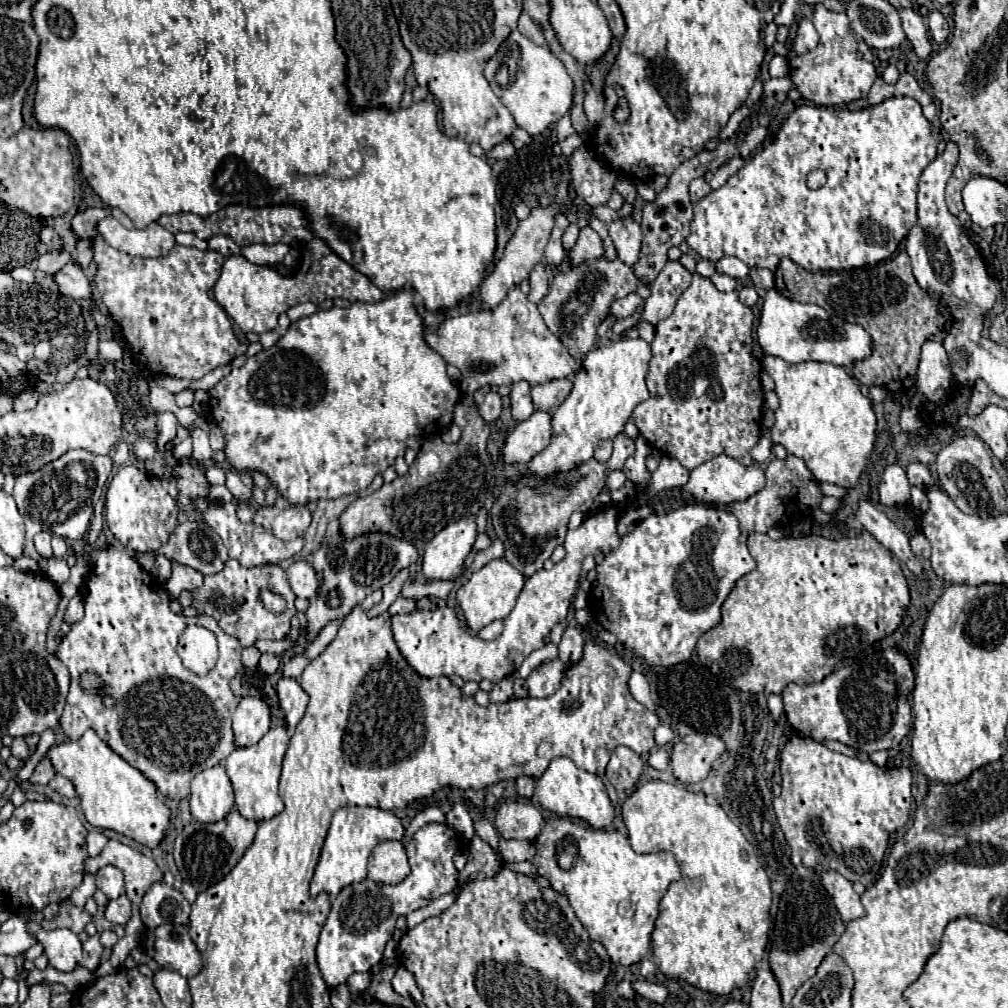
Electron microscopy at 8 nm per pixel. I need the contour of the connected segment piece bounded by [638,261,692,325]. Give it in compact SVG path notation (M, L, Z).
M668 261L650 287L652 295L646 299L638 321L648 321L650 325L656 325L658 321L666 319L674 311L676 301L690 285L690 281L692 275L688 273L688 269L684 269L678 261Z

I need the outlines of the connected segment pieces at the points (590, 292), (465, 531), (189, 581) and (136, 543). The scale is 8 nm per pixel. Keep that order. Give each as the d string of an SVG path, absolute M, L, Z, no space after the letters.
M600 257L592 263L582 263L576 269L566 269L560 275L556 275L550 293L540 301L538 309L548 329L564 343L570 355L580 361L588 351L594 349L596 329L602 323L602 319L608 315L610 303L626 297L628 293L634 293L640 285L648 285L648 283L638 279L632 267L620 263L618 259L606 261Z
M472 517L446 525L426 545L422 573L428 581L454 579L464 571L464 561L476 541L476 521Z
M172 565L172 577L166 583L166 589L172 599L178 599L182 591L194 591L204 583L204 575L186 565Z
M136 465L120 467L108 487L104 519L112 535L130 551L142 555L160 549L178 525L178 505L162 487L162 481Z

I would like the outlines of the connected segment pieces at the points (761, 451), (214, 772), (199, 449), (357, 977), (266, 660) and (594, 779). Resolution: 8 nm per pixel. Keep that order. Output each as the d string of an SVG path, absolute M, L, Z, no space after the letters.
M763 429L763 431L765 432L762 432L758 444L750 452L754 461L758 463L762 463L769 458L773 447L770 430Z
M222 765L200 771L192 779L190 813L200 823L216 823L234 807L232 783Z
M196 427L196 429L192 429L190 435L192 435L192 439L194 439L194 451L192 451L192 457L194 457L196 461L208 457L208 449L210 449L210 445L208 445L208 431Z
M366 971L366 973L354 973L350 979L348 979L348 988L351 994L358 994L360 991L366 991L370 987L374 979L374 973L372 971Z
M262 653L262 659L260 659L260 663L258 663L258 667L264 671L264 673L268 673L268 675L272 675L272 673L276 673L276 669L278 669L278 657L276 655L270 655L270 653Z
M556 757L550 761L544 775L536 781L536 793L540 797L540 805L560 817L576 817L592 825L594 829L602 829L612 823L614 807L608 799L604 783L598 775L578 769L570 759Z

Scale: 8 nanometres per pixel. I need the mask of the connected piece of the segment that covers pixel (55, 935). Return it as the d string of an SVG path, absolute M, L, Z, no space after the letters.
M26 921L26 929L28 933L40 941L44 945L44 953L48 957L48 963L62 971L74 971L80 961L82 961L82 945L76 933L72 933L70 929L54 929L54 931L44 931L40 927L40 923L36 921Z

